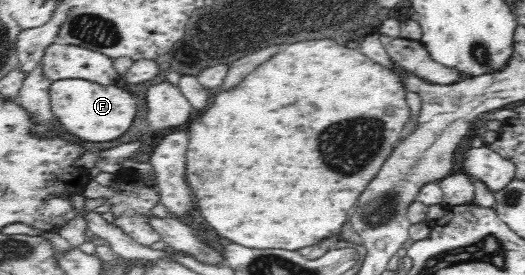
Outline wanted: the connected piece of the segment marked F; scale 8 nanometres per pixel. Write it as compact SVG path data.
M78 78L54 81L50 90L53 116L69 132L90 142L108 142L120 138L132 126L138 104L131 92L116 85L100 85Z

